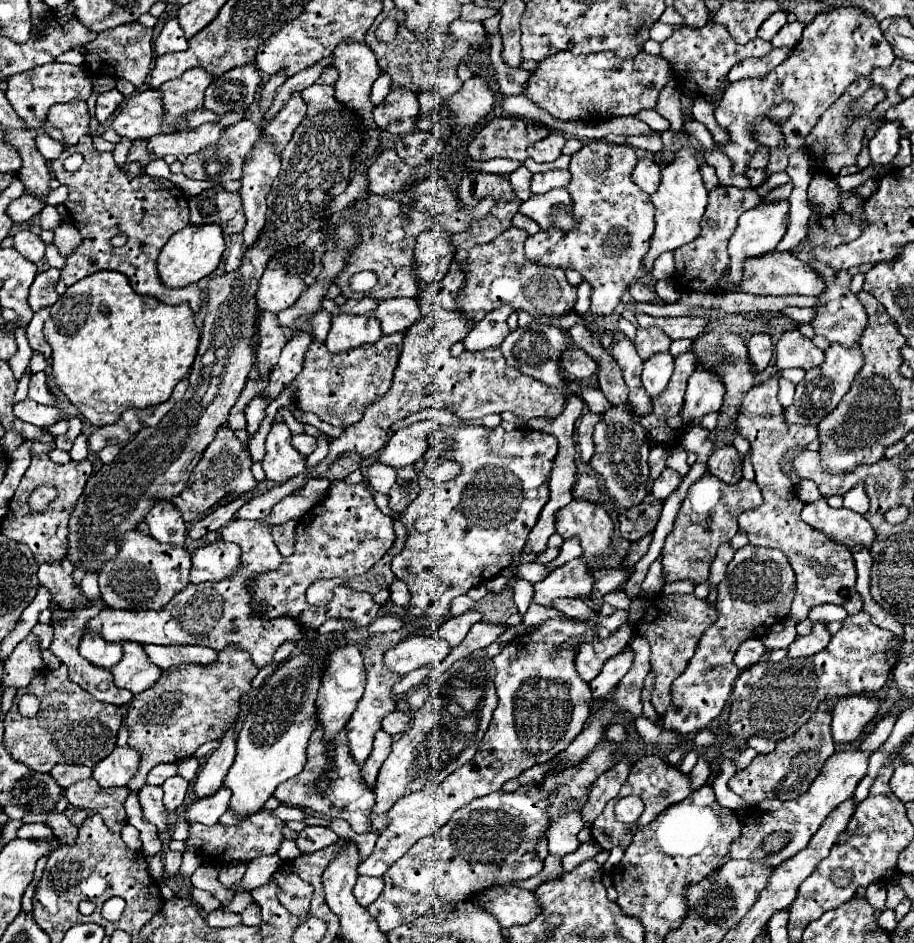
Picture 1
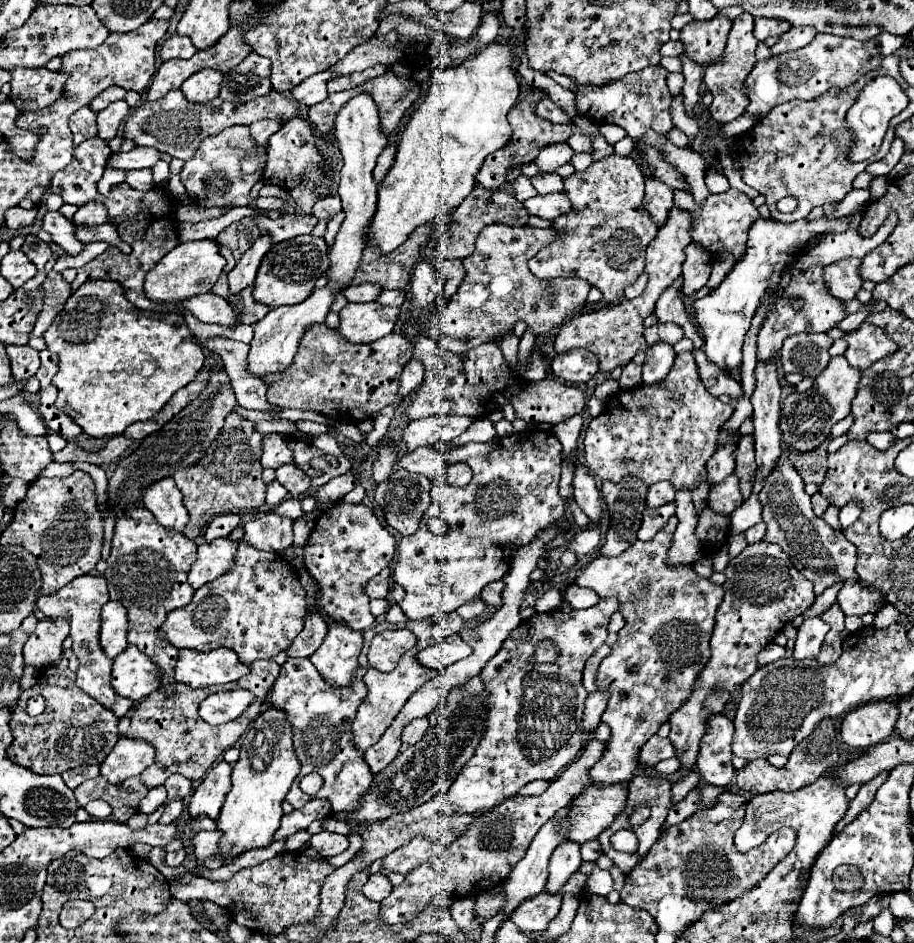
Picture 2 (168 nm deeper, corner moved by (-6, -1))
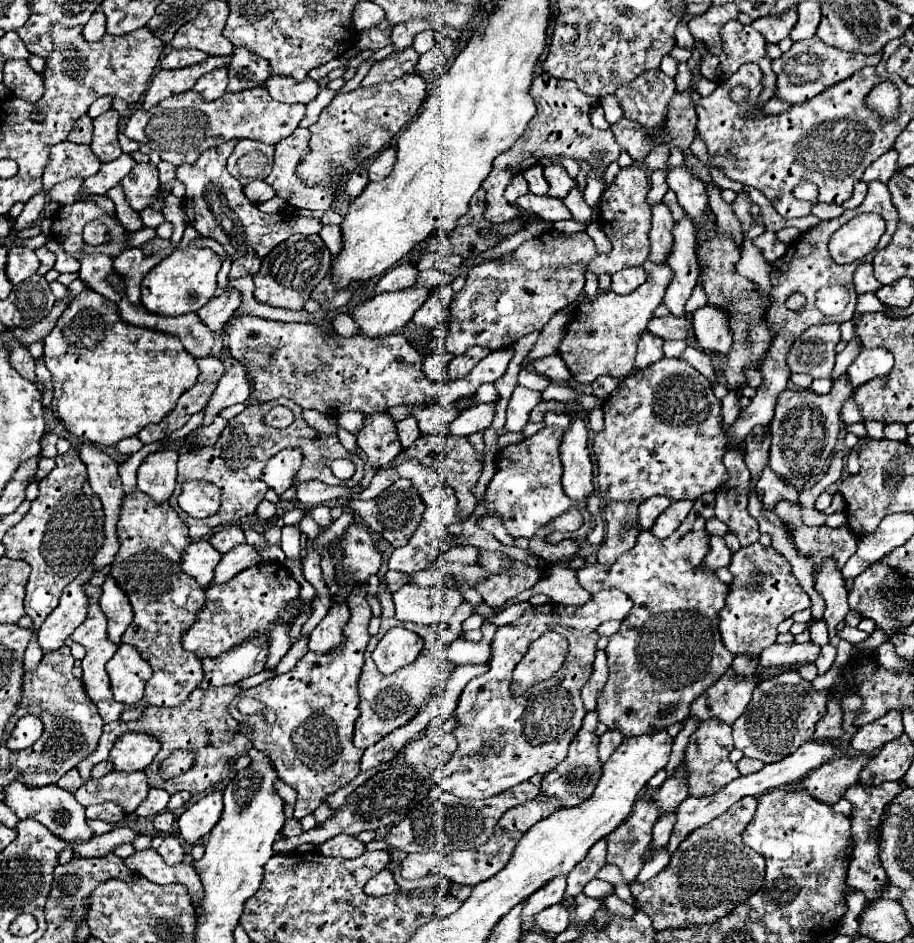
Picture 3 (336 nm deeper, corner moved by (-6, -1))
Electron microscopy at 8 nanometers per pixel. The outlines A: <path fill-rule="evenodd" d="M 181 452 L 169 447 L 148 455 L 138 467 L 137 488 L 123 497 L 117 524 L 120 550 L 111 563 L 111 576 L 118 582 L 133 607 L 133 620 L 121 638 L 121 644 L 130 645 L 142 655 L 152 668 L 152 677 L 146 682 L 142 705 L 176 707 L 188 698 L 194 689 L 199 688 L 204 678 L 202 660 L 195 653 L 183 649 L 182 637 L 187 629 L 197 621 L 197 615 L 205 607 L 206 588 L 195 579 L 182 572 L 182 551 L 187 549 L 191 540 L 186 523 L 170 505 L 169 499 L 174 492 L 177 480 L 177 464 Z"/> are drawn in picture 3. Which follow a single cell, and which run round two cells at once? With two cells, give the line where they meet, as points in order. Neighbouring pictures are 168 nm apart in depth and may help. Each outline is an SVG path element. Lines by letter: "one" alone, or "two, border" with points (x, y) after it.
A: two, border (137, 488), (148, 494), (158, 503), (162, 503), (165, 500), (168, 501)

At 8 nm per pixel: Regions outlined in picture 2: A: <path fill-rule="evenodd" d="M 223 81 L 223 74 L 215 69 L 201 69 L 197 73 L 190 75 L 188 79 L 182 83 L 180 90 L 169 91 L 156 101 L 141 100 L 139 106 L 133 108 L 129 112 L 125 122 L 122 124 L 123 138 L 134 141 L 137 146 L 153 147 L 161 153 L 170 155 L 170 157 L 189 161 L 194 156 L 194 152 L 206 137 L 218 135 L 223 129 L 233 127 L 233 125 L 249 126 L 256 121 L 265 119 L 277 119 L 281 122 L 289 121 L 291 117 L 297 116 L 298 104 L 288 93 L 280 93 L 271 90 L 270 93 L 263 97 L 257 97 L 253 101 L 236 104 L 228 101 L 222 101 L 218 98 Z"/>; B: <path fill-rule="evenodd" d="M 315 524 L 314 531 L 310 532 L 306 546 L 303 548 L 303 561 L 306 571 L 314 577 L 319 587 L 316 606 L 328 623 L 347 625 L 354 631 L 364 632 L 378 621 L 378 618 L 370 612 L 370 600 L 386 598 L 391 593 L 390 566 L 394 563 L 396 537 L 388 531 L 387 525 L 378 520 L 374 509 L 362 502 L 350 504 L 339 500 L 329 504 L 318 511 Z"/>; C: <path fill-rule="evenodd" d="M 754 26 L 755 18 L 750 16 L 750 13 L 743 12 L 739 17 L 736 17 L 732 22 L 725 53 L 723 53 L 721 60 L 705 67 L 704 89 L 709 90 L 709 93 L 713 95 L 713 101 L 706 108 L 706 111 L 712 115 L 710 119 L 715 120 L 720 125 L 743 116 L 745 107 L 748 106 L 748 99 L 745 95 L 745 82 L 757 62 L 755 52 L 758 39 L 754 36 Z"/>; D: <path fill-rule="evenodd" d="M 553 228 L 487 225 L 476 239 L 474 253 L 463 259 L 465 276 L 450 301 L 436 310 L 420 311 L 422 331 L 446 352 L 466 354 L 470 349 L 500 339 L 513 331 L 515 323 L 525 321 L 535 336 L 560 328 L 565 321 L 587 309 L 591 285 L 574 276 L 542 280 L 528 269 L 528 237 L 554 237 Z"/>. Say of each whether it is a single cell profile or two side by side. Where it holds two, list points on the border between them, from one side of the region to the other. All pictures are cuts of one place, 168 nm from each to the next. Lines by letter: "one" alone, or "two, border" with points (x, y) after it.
A: two, border (178, 90), (191, 102), (202, 103), (217, 98)
B: two, border (389, 567), (385, 566), (382, 568), (362, 587), (362, 591), (371, 599)
C: one
D: one

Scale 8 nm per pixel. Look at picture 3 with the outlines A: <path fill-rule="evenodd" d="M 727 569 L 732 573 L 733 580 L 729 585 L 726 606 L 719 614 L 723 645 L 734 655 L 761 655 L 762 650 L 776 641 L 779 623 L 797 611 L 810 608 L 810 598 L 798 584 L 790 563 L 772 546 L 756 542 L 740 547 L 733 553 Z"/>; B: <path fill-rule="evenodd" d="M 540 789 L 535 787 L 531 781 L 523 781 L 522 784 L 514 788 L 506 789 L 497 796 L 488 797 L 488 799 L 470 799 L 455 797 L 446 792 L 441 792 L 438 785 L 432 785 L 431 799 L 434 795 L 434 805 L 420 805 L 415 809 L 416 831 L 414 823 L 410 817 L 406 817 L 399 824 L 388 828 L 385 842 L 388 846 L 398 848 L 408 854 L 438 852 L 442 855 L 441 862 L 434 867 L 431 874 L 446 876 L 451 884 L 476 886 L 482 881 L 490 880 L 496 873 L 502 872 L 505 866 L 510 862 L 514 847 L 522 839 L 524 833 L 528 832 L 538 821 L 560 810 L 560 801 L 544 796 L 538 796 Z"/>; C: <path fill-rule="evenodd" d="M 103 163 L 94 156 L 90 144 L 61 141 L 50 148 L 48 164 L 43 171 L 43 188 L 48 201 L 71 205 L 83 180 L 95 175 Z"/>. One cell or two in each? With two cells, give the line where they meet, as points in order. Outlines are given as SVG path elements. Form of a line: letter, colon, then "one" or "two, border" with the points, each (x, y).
A: one
B: two, border (537, 796), (510, 808), (497, 821), (493, 832), (482, 844), (442, 855)
C: two, border (82, 180), (74, 177), (64, 179), (57, 182), (47, 192)

